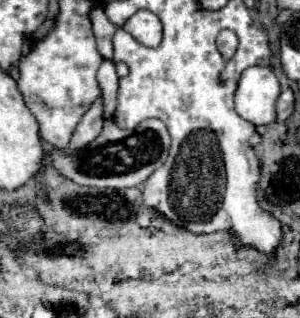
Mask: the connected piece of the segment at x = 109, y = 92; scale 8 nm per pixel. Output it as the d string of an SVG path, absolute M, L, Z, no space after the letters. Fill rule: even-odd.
M103 60L101 68L97 70L97 82L101 88L101 98L103 98L103 116L113 118L115 106L117 106L117 74L115 74L115 64L111 60Z

